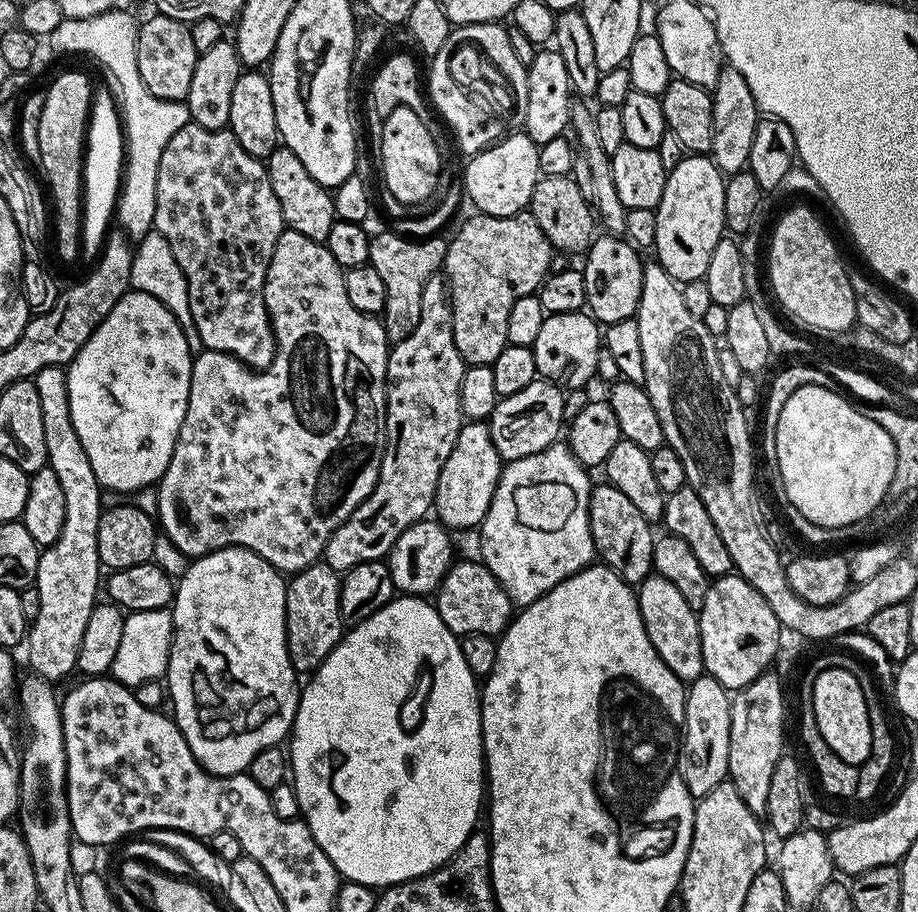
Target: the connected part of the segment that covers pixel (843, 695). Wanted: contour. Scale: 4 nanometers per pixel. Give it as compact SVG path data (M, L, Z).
M828 668L816 673L813 680L810 709L817 720L817 728L827 746L834 750L843 761L857 766L866 762L872 745L870 714L862 686L850 670Z

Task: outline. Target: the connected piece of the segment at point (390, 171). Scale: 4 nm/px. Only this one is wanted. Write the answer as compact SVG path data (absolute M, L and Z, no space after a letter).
M398 107L380 125L380 156L384 159L383 187L404 204L420 203L430 198L438 182L442 159L434 138L426 128L426 120L410 108Z

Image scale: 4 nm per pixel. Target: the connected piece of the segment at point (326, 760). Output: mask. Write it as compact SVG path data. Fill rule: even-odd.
M411 594L397 595L389 604L382 606L382 610L378 610L374 614L370 614L370 618L366 618L366 622L351 625L340 637L340 641L334 646L334 650L323 660L319 668L311 673L308 685L303 685L300 694L300 707L296 709L296 720L292 724L290 733L290 741L292 740L292 752L290 748L290 783L296 789L298 794L298 806L300 807L300 816L302 817L308 829L314 834L314 838L318 842L318 846L322 846L324 853L330 858L330 862L334 862L336 871L340 873L345 881L353 880L359 884L369 886L391 886L400 884L404 880L412 880L415 876L424 876L427 872L433 872L436 868L441 868L457 850L466 842L466 838L470 838L470 834L477 831L478 824L476 819L481 819L482 805L486 800L486 769L484 767L484 735L482 734L482 722L480 721L480 697L482 695L481 685L478 683L478 677L470 670L470 666L466 666L466 658L462 658L462 650L457 636L446 626L446 622L442 622L442 618L436 612L435 603L429 602L427 599L414 596ZM421 684L424 687L424 693L421 694L420 713L416 716L416 725L408 724L408 712L412 712L416 708L416 704L411 700L412 691Z

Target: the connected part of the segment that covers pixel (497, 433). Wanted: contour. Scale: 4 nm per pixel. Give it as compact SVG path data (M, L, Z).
M537 378L530 382L530 386L526 386L526 390L518 390L518 394L497 399L487 425L501 461L538 454L561 439L562 429L566 424L564 394L565 389L560 385L552 383L551 380Z

